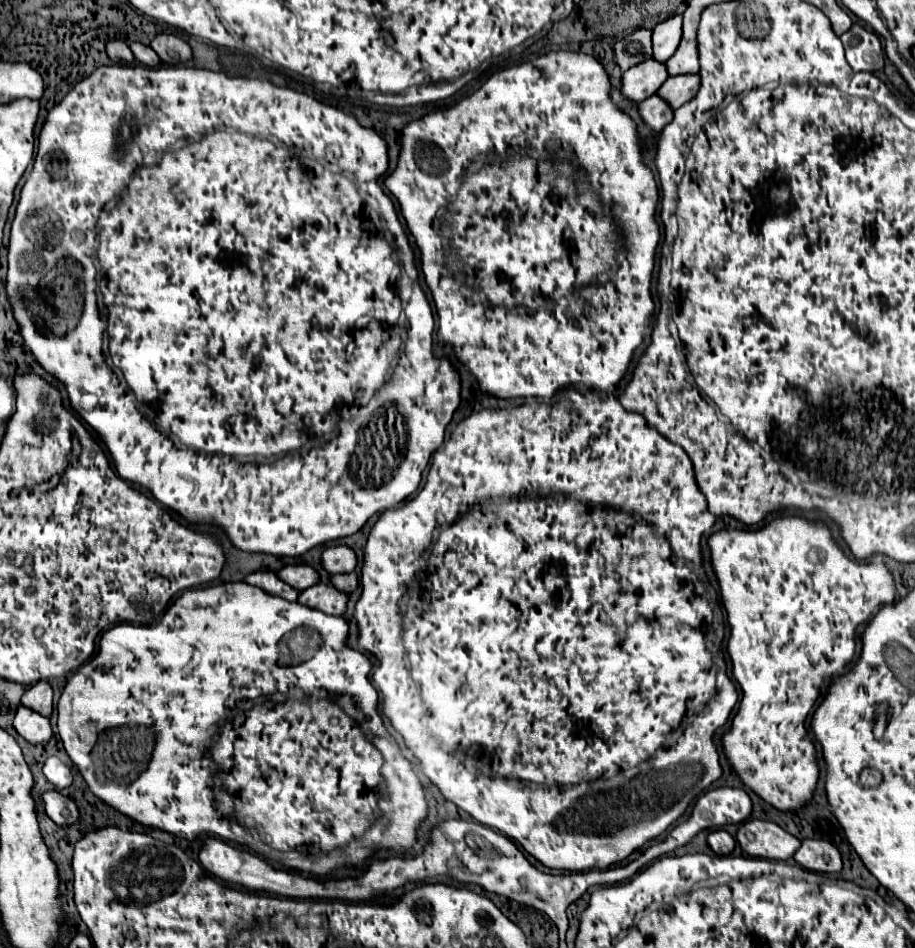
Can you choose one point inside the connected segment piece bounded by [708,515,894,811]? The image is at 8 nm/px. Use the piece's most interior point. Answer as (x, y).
(794, 600)

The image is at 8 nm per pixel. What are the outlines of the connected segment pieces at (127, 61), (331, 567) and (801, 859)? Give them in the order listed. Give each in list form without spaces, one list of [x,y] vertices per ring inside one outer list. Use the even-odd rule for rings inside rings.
[[[124,41],[106,43],[106,53],[114,63],[120,63],[120,65],[132,65],[134,63],[134,55]]]
[[[328,547],[322,557],[322,569],[328,573],[352,573],[356,567],[356,553],[350,547]]]
[[[804,839],[800,849],[794,853],[794,861],[814,873],[836,873],[842,869],[838,849],[822,839]]]

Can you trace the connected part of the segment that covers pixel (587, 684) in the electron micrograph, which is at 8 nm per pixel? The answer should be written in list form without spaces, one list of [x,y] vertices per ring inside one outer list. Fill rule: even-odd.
[[[570,389],[562,391],[556,403],[532,401],[512,403],[496,409],[490,407],[472,413],[454,427],[446,445],[442,445],[432,455],[432,465],[424,487],[404,507],[384,511],[374,523],[364,547],[360,573],[362,595],[354,607],[354,617],[358,623],[356,649],[374,657],[372,681],[382,693],[382,713],[404,737],[406,747],[414,753],[424,775],[448,801],[456,803],[478,823],[510,837],[520,849],[524,849],[544,867],[562,871],[588,871],[608,869],[624,861],[648,841],[660,837],[674,821],[684,815],[696,797],[700,797],[716,779],[720,779],[722,767],[718,749],[714,745],[714,733],[726,725],[732,709],[738,703],[738,691],[730,679],[726,680],[725,670],[714,671],[714,655],[706,647],[706,633],[714,623],[710,604],[718,605],[719,594],[715,588],[711,589],[706,599],[706,585],[700,575],[704,569],[700,541],[704,533],[710,533],[714,523],[716,517],[708,511],[708,503],[694,479],[694,467],[686,451],[668,441],[658,429],[650,427],[646,419],[640,417],[640,413],[626,411],[614,397],[600,397],[588,389]],[[436,527],[442,527],[442,531],[432,543]],[[408,589],[408,605],[406,611],[400,613],[400,597],[404,597]],[[670,739],[674,739],[674,745],[664,749]],[[438,741],[444,745],[444,749],[448,749],[448,753],[442,751]],[[460,761],[464,761],[468,769],[492,769],[492,775],[484,777],[482,773],[470,773]],[[524,781],[544,784],[549,788],[556,786],[556,789],[532,789],[532,785],[524,785]]]

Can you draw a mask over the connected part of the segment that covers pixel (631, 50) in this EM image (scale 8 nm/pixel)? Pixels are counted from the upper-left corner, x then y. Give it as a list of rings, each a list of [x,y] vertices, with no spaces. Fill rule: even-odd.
[[[638,29],[624,39],[616,41],[612,45],[614,49],[614,61],[622,71],[628,71],[632,65],[638,65],[646,59],[652,59],[652,31],[650,29]]]

